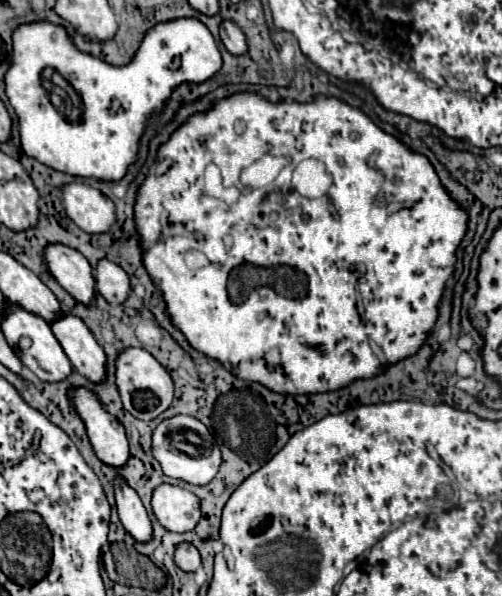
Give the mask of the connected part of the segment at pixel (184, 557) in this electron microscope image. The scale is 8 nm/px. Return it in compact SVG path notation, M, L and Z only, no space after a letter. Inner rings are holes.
M190 543L178 545L176 553L174 553L174 559L176 559L176 565L182 571L198 571L202 567L202 557L200 557L198 549Z

